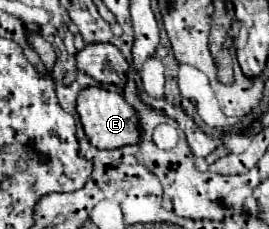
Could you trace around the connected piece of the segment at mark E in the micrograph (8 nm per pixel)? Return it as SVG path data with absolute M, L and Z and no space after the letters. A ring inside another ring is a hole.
M88 87L78 95L78 115L82 119L84 131L90 139L90 143L98 149L118 149L124 145L134 145L142 141L142 129L140 119L132 105L124 101L120 93L110 93L106 89Z

